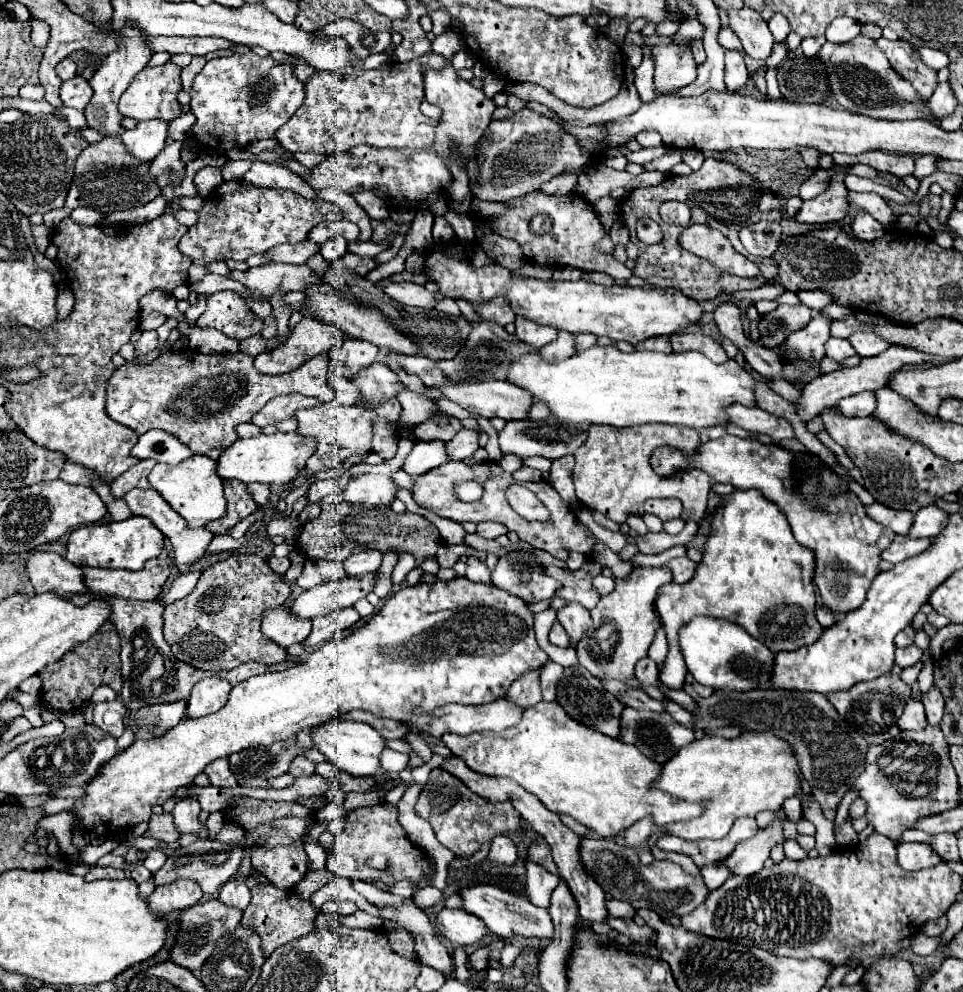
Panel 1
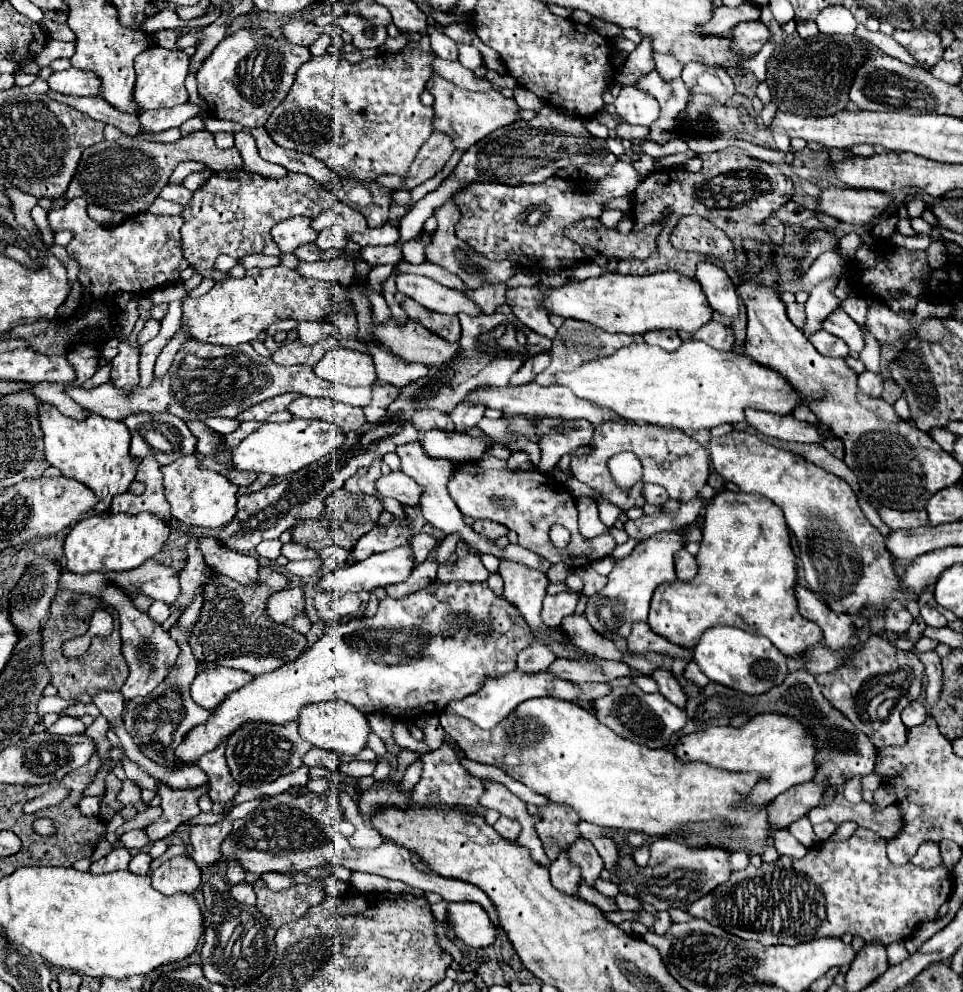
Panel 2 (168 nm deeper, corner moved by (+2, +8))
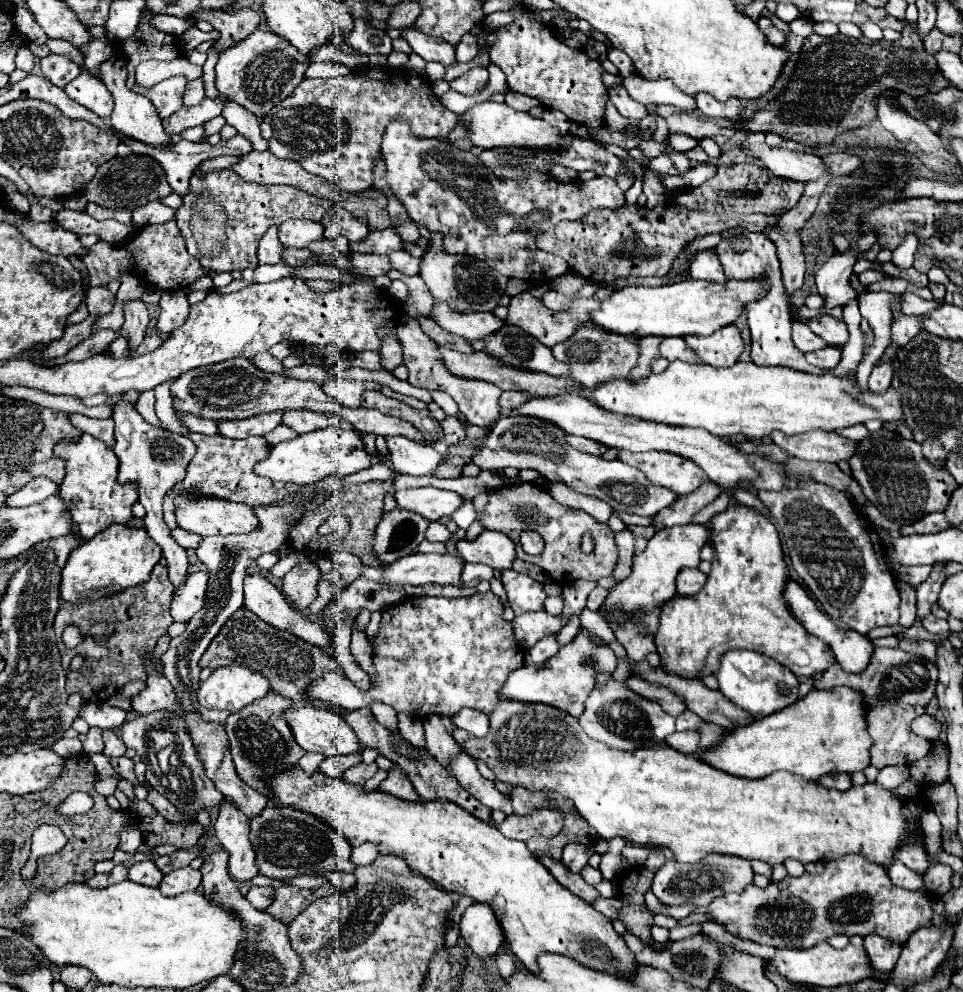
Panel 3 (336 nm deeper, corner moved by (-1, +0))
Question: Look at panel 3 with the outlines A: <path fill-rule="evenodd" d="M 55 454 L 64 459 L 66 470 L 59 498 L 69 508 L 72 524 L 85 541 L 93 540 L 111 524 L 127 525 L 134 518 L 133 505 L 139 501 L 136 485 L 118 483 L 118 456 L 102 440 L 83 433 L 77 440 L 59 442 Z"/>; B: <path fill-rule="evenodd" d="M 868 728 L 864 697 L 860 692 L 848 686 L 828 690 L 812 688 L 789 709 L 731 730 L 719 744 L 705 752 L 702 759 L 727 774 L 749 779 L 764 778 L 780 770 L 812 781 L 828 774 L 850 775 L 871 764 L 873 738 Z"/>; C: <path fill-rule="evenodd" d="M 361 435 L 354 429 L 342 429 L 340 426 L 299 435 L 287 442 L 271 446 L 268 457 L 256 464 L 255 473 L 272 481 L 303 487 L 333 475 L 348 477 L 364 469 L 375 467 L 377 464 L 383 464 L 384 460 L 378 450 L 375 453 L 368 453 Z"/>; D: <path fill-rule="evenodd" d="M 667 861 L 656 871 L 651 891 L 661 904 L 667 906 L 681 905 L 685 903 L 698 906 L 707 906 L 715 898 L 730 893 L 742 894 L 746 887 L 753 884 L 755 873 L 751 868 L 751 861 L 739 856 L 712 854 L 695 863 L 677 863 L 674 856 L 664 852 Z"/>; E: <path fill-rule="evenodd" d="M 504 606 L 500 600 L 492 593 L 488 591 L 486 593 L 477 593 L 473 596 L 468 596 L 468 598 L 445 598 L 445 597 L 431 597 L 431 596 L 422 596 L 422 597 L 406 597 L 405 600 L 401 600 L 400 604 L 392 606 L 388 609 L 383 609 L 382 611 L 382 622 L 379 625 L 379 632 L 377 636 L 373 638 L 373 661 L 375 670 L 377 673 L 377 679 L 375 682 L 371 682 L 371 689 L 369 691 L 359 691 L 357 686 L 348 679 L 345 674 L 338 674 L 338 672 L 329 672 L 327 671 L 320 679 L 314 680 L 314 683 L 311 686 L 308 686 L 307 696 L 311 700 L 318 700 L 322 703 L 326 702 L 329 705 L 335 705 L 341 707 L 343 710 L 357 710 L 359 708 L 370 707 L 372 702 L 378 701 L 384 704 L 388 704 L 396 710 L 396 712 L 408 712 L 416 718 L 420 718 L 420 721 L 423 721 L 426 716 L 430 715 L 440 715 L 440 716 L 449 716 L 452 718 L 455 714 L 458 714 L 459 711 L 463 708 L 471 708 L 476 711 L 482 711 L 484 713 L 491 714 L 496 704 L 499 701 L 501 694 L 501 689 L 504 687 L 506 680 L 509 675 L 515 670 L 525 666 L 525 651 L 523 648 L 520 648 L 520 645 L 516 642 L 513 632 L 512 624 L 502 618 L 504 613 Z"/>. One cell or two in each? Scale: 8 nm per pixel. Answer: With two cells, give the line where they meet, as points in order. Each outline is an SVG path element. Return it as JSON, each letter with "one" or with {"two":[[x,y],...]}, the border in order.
{"A":"one","B":"one","C":"one","D":"one","E":"one"}

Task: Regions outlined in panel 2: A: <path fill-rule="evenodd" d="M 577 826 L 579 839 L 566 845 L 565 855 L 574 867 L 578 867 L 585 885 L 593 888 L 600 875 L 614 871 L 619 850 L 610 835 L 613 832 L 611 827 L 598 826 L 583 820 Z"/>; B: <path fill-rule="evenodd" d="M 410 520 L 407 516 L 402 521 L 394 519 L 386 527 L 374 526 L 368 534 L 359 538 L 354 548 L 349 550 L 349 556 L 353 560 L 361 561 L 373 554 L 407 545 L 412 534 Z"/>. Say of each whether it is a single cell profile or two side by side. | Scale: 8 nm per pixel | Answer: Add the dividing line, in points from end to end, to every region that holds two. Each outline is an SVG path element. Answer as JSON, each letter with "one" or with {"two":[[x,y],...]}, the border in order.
{"A":{"two":[[579,839],[585,838],[592,843],[602,859],[605,871]]},"B":"one"}

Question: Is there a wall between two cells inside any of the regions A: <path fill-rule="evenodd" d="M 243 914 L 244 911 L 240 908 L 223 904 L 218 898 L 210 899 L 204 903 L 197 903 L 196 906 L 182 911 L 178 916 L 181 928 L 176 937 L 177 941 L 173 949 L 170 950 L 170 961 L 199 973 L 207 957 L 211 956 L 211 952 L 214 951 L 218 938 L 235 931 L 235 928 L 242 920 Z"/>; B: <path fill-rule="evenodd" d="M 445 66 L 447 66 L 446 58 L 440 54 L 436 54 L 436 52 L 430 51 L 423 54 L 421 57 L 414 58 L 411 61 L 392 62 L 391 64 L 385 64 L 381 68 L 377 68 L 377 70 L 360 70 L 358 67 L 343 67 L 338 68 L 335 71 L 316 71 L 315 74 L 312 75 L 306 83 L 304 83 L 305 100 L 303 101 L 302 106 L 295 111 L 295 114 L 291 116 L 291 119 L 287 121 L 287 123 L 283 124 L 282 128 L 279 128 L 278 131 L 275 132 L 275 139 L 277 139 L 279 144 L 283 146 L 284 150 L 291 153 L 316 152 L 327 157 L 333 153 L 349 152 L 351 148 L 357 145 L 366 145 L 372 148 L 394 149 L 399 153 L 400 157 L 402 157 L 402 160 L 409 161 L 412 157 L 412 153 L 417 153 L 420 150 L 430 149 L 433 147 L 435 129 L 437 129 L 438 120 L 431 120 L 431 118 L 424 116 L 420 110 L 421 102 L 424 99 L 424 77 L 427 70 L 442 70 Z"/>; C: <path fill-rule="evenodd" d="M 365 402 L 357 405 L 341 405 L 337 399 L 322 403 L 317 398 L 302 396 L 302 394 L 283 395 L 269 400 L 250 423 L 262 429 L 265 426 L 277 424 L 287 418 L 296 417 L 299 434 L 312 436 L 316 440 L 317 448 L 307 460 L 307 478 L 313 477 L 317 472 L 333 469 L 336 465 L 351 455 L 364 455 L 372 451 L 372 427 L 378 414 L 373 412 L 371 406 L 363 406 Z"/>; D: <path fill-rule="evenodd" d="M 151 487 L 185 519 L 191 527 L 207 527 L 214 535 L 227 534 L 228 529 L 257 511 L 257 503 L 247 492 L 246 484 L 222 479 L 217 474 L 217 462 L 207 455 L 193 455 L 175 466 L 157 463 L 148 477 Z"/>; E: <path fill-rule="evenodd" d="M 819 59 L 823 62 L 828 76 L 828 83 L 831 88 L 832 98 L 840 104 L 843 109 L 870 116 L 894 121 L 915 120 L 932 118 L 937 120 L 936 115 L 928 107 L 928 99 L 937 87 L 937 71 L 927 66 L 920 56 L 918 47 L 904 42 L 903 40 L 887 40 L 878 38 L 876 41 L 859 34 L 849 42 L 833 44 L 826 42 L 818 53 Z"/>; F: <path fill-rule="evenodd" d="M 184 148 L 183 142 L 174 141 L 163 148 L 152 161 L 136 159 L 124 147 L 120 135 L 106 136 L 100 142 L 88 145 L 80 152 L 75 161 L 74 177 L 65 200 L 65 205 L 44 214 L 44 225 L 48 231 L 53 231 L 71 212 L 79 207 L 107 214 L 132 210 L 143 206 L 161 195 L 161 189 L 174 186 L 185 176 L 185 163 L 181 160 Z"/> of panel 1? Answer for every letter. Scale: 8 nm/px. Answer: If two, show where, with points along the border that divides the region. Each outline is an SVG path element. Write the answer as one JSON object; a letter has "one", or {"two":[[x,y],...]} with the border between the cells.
{"A":"one","B":"one","C":{"two":[[322,403],[310,407],[302,407],[294,416]]},"D":{"two":[[224,479],[223,492],[226,499],[226,512],[218,519],[209,521],[206,526]]},"E":{"two":[[876,41],[876,45],[884,53],[890,65],[908,81],[921,99],[927,101]]},"F":{"two":[[151,161],[149,174],[161,188]]}}

